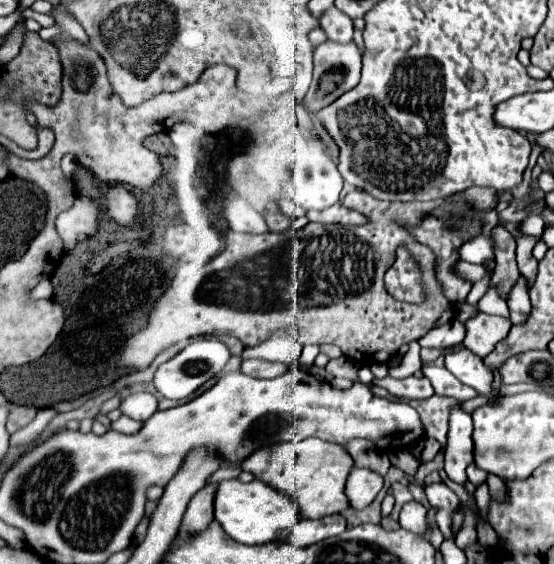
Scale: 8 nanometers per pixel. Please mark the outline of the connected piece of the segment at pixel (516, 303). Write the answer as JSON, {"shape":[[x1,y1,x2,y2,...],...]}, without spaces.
{"shape":[[520,276,512,290,508,292,508,308,510,308,510,320,512,324,520,324,526,320,530,312,530,298,528,298,528,284,524,284,524,276]]}

